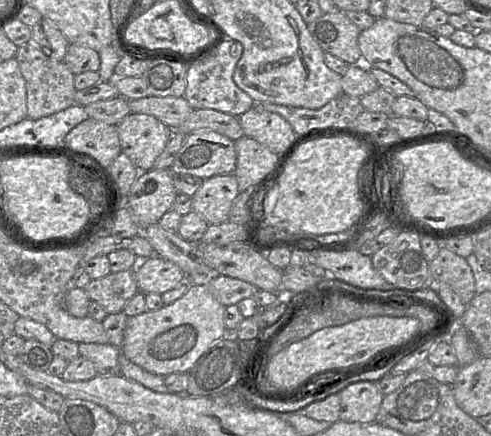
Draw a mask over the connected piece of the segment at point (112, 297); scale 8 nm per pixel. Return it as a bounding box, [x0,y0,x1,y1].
[85,270,139,314]

